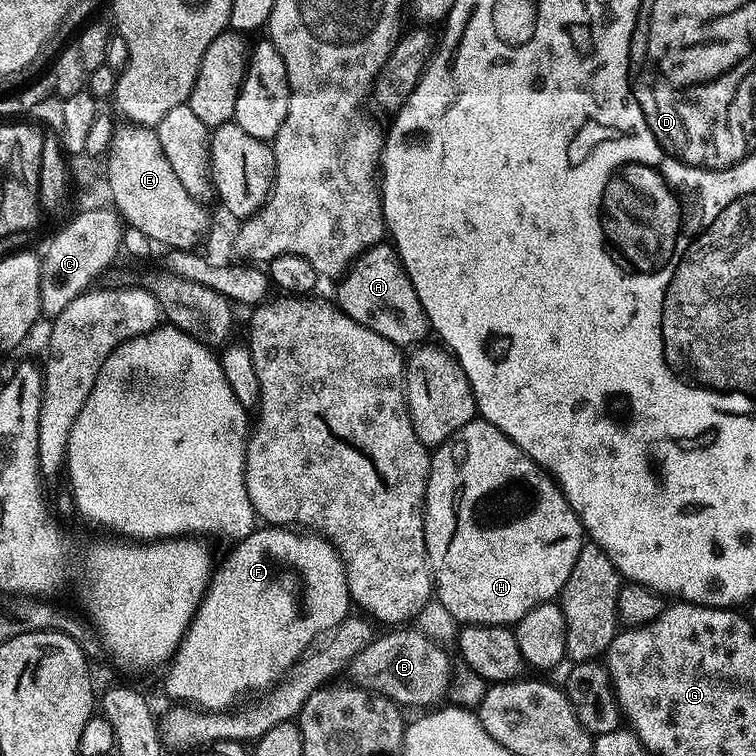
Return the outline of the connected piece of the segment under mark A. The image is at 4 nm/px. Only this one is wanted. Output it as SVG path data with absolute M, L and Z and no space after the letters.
M381 242L364 251L352 263L352 267L339 277L337 284L340 285L337 286L334 297L336 307L354 318L354 322L374 330L374 334L382 334L382 338L398 346L419 345L427 337L424 335L429 335L426 310L422 310L422 302L418 302L414 282L410 282L400 255L391 243Z

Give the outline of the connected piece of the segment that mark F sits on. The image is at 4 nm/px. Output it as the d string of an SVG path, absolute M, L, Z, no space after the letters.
M260 526L255 532L242 539L235 541L231 545L232 549L228 552L228 557L224 561L215 565L212 578L208 582L208 589L204 591L202 602L190 622L190 626L184 631L184 641L176 649L175 656L172 657L167 665L168 677L164 680L164 688L173 696L173 701L189 702L202 710L224 710L236 701L236 695L239 692L259 693L266 690L276 681L283 677L284 673L309 651L311 640L319 641L325 634L331 633L350 615L350 597L348 594L348 583L346 582L346 573L344 573L344 564L340 560L335 548L319 534L301 534L288 526Z

